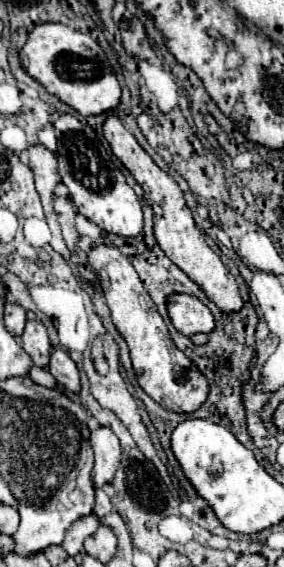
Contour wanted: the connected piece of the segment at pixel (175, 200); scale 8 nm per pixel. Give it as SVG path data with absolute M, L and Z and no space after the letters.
M114 116L106 118L104 138L108 140L114 156L130 170L130 174L144 188L144 192L148 192L148 198L152 200L152 210L154 210L154 234L156 234L156 240L158 240L160 248L164 250L164 254L184 274L188 274L206 292L206 296L218 308L222 308L222 312L240 310L244 306L244 302L240 298L240 290L236 286L236 280L230 274L230 270L222 264L218 254L214 254L212 248L206 244L204 234L196 228L192 212L186 206L184 194L182 194L180 186L174 182L174 178L154 164L154 160L146 154L146 150L136 142L136 138L122 126L122 122L118 118L114 118Z

